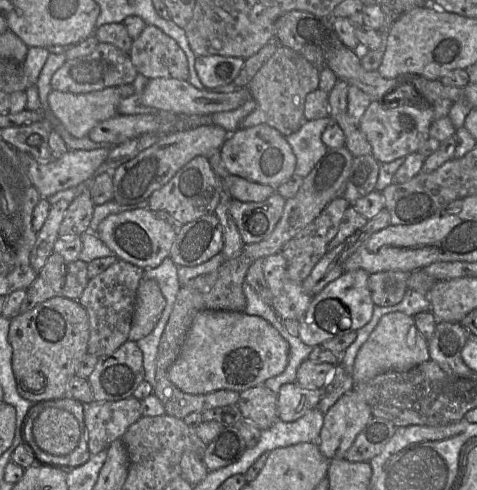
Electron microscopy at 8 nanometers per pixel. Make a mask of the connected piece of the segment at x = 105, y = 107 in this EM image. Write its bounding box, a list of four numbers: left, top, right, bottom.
[48,87,121,138]

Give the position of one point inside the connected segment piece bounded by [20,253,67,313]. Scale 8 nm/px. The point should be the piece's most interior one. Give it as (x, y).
(49, 282)

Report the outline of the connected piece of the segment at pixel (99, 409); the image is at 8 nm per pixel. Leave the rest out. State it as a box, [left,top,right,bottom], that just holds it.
[84,396,142,455]

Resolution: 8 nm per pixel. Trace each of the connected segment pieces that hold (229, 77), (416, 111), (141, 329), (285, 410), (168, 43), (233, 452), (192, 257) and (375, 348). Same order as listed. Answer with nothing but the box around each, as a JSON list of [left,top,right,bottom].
[[195,56,245,89],[359,91,433,163],[128,278,166,342],[277,382,322,422],[129,25,189,81],[202,426,247,471],[170,213,223,266],[352,312,429,383]]

